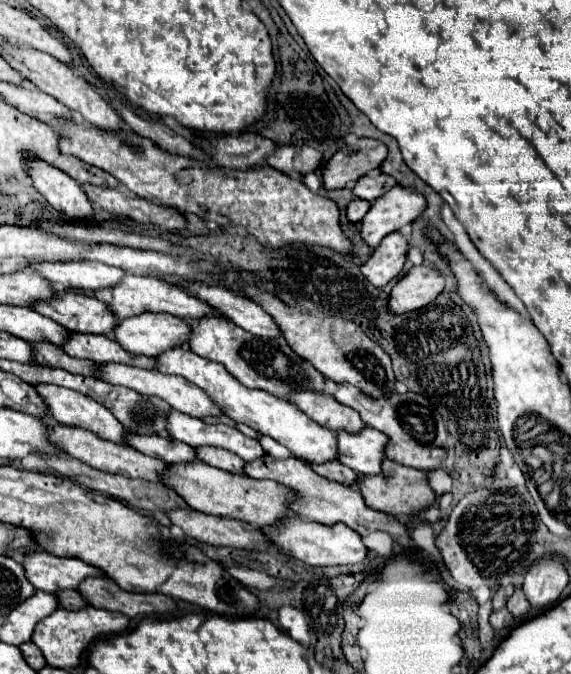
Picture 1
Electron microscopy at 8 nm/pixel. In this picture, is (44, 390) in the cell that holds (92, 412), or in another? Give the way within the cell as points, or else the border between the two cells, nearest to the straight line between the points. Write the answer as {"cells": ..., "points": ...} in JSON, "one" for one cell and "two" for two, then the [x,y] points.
{"cells":"one","points":[[85,404]]}

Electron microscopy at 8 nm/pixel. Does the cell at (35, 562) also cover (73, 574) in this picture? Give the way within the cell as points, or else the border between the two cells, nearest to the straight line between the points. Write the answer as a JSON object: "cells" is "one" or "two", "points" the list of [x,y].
{"cells":"one","points":[[46,559],[61,566]]}

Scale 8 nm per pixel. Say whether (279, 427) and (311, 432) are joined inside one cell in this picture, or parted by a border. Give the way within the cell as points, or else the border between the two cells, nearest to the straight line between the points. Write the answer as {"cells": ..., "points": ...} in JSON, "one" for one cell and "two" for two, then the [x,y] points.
{"cells":"one","points":[[295,432]]}

